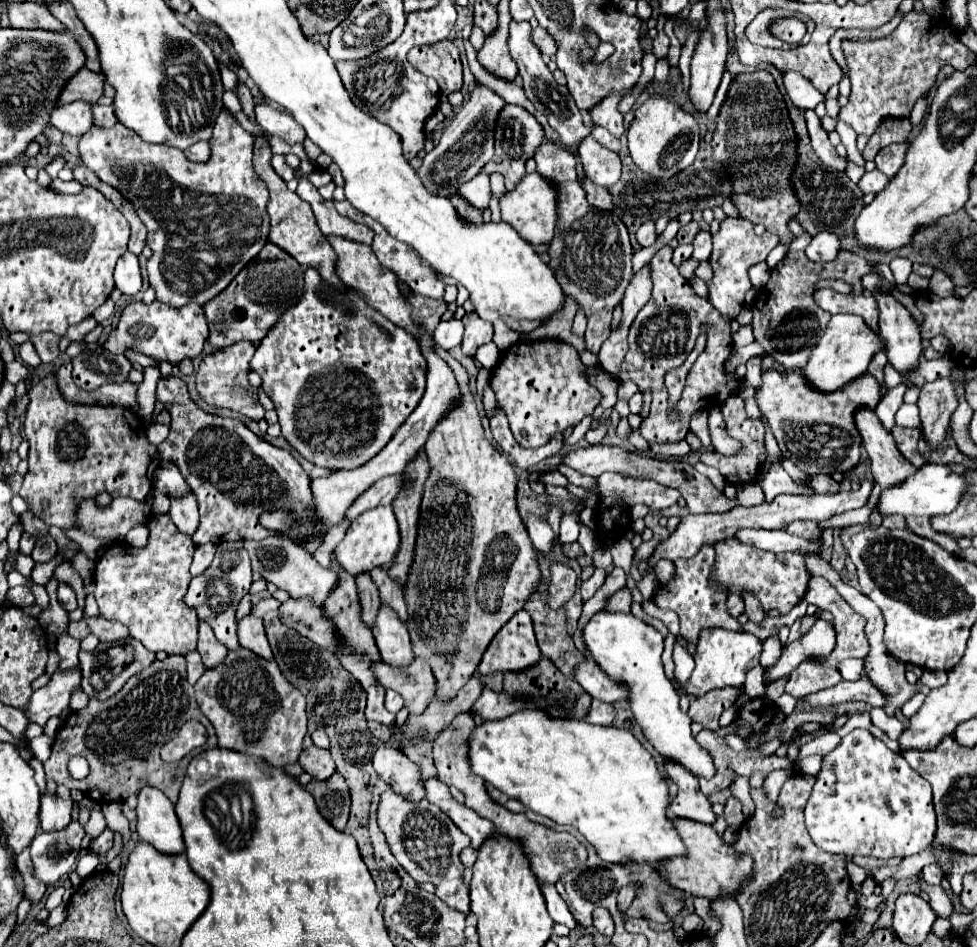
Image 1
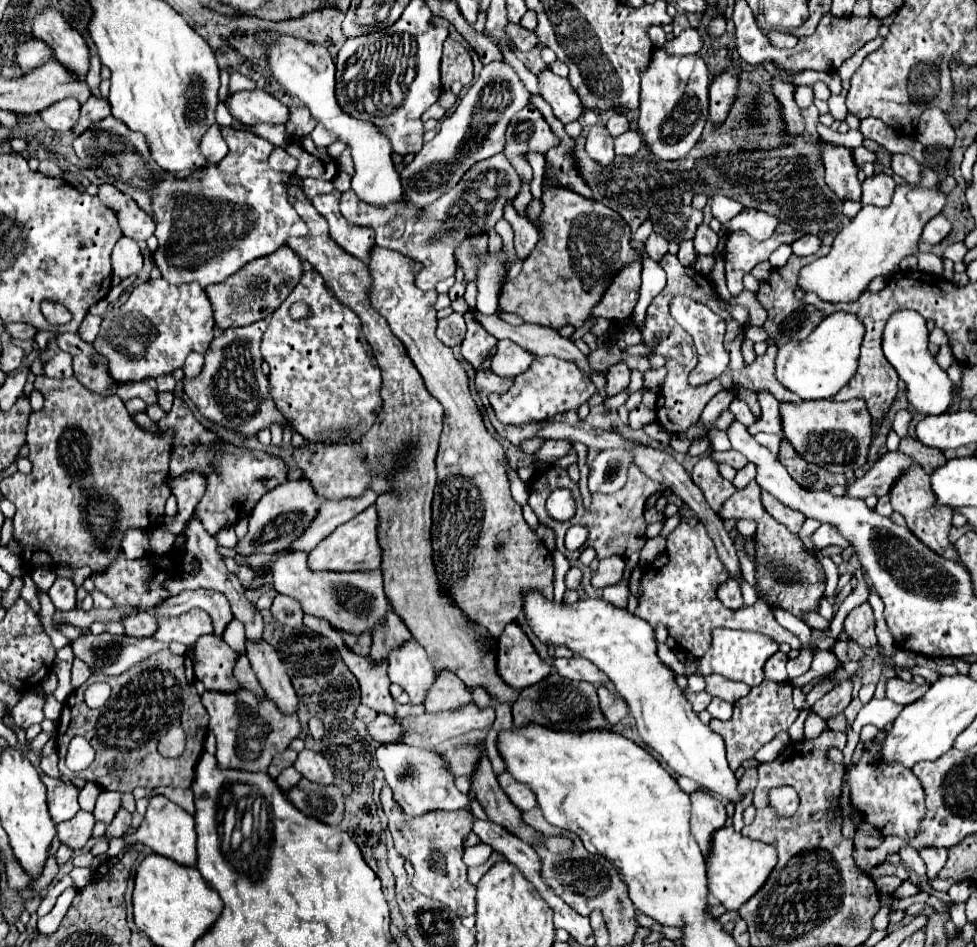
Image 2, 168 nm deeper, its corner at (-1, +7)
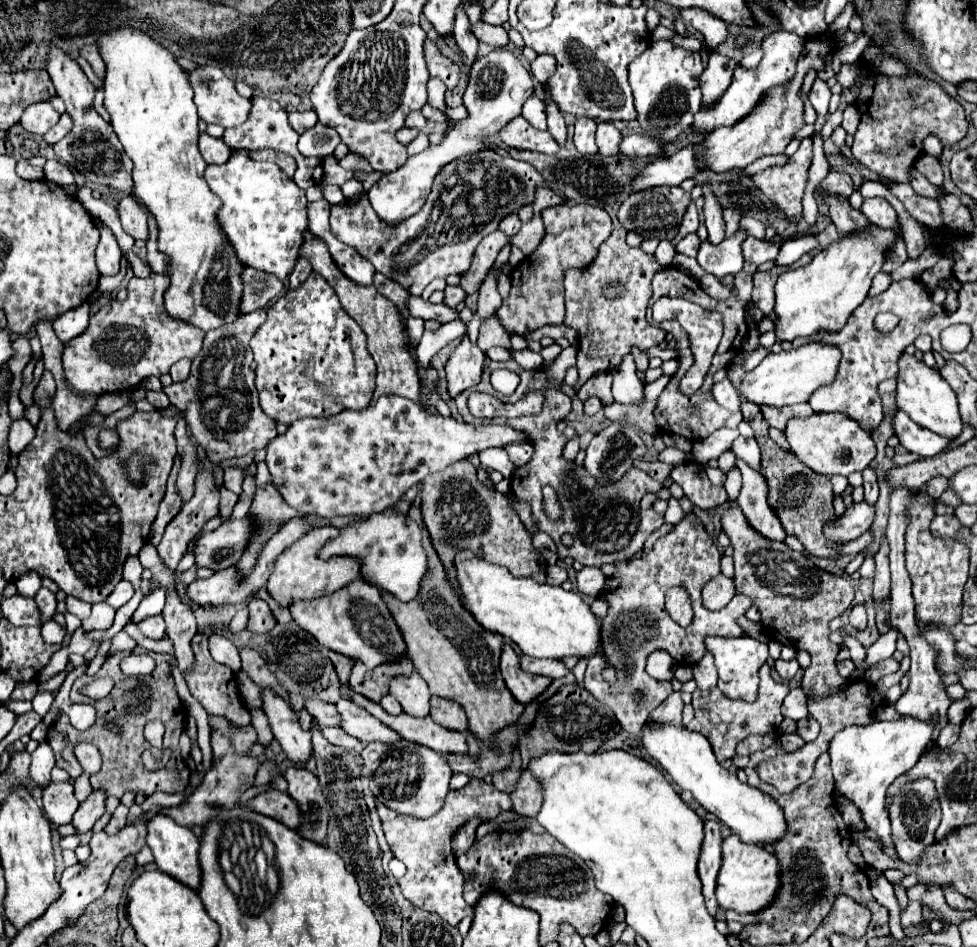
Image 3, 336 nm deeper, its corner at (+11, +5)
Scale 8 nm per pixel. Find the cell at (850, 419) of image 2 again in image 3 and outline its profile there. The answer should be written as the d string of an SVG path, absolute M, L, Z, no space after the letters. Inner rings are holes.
M814 412L806 418L790 418L784 434L796 458L824 476L848 476L852 472L862 472L876 454L870 434L862 428L856 428L856 422L842 412Z

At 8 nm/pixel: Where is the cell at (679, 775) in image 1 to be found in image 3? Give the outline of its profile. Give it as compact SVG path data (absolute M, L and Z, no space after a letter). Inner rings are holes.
M704 820L704 840L700 848L700 858L698 858L698 874L702 882L702 894L706 898L706 908L714 916L718 910L714 888L716 888L716 874L720 868L722 860L722 850L720 850L720 828L714 820Z

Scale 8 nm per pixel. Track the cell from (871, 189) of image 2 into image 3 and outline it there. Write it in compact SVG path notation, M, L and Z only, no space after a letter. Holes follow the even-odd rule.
M864 198L862 202L862 214L872 222L872 224L878 224L880 228L896 228L898 234L900 234L900 228L898 228L898 218L896 218L896 212L894 208L888 204L886 198Z

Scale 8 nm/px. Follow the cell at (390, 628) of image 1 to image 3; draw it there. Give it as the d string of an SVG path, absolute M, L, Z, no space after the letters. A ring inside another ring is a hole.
M416 672L410 676L396 676L390 682L390 694L402 704L402 710L412 716L428 716L430 690L424 678Z

